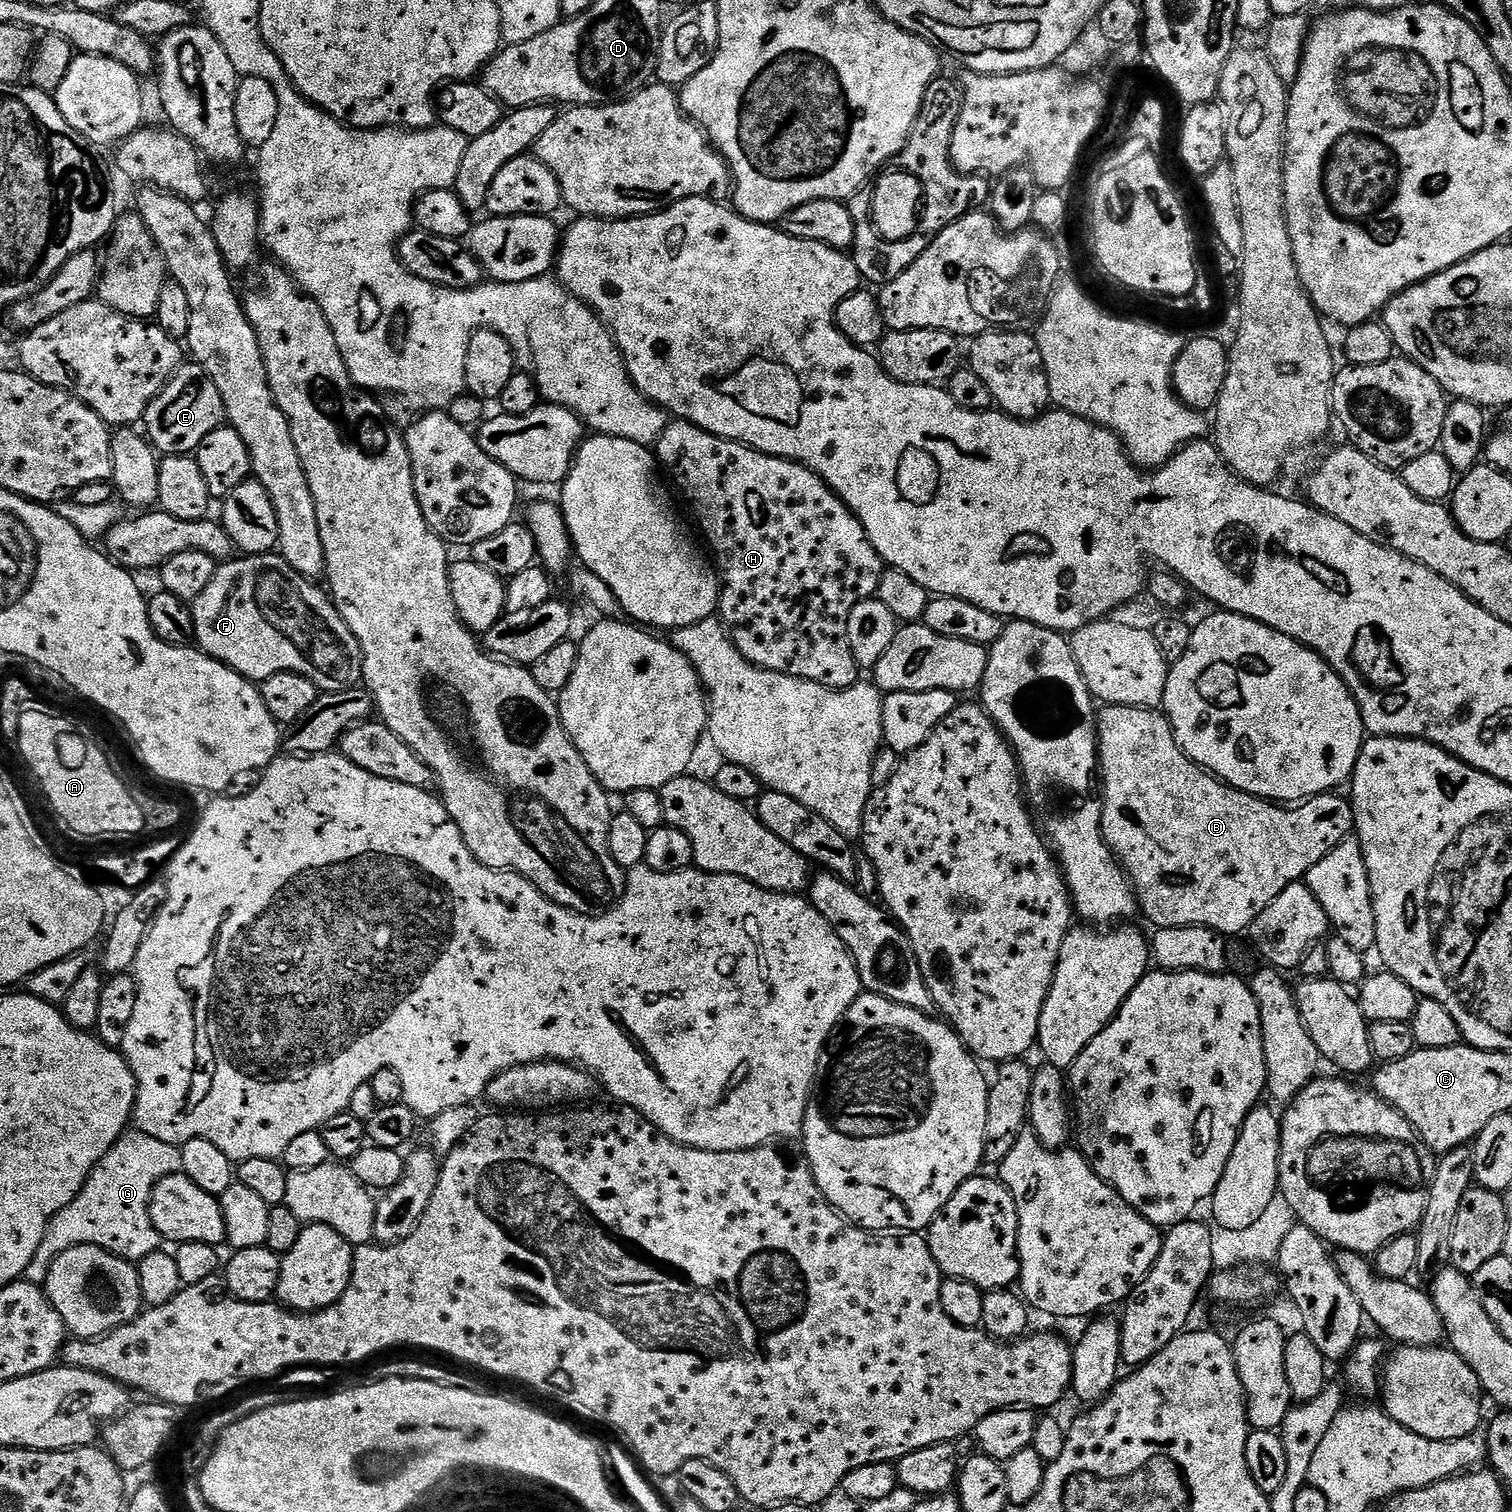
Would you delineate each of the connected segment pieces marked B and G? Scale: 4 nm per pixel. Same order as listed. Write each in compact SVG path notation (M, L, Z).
M1110 704L1099 709L1096 718L1096 751L1098 753L1098 776L1104 779L1104 796L1100 809L1100 829L1104 841L1108 843L1112 855L1120 861L1137 897L1138 908L1146 919L1156 928L1177 928L1178 926L1198 926L1212 928L1225 938L1236 936L1239 932L1247 933L1252 927L1254 918L1286 890L1286 886L1303 881L1308 871L1315 864L1322 862L1338 842L1349 839L1353 835L1352 805L1349 801L1338 798L1334 794L1311 796L1310 799L1297 803L1295 806L1281 806L1271 800L1261 800L1259 796L1251 796L1242 790L1230 787L1223 780L1217 780L1211 772L1204 771L1194 763L1180 748L1176 735L1172 733L1172 723L1168 721L1163 711L1154 708L1135 708Z
M129 1130L118 1138L116 1145L94 1166L86 1186L48 1224L30 1266L26 1266L23 1279L31 1284L43 1285L50 1266L66 1250L74 1246L98 1246L123 1260L139 1262L146 1254L161 1251L162 1241L158 1230L150 1222L150 1194L162 1178L181 1171L180 1148L139 1130Z

